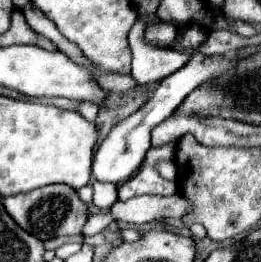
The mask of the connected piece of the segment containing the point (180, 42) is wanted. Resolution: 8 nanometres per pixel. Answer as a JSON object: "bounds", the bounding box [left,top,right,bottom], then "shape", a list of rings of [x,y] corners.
{"bounds":[92,26,238,184],"shape":[[[192,26],[184,32],[180,32],[176,36],[176,42],[174,42],[174,50],[178,52],[186,52],[190,54],[190,60],[184,68],[180,68],[178,72],[170,74],[168,78],[164,78],[160,82],[160,86],[154,90],[154,94],[148,98],[148,102],[138,108],[132,116],[124,118],[122,122],[118,122],[112,132],[102,140],[102,144],[98,146],[96,154],[94,154],[94,164],[92,164],[92,172],[94,172],[94,178],[100,180],[100,182],[114,182],[114,184],[122,184],[124,180],[128,180],[142,164],[144,160],[144,154],[148,152],[150,148],[150,132],[156,124],[160,124],[162,120],[166,120],[180,104],[182,100],[194,90],[198,88],[202,82],[214,78],[216,74],[220,72],[226,72],[228,68],[236,66],[238,60],[226,60],[226,58],[220,58],[220,56],[214,56],[214,58],[208,58],[208,56],[202,56],[196,52],[196,48],[206,40],[206,32],[200,30],[198,26]]]}

